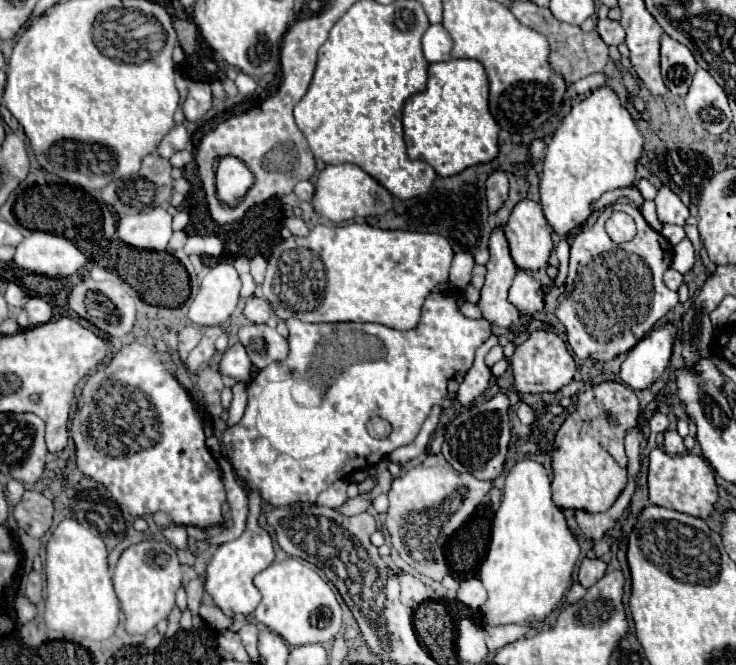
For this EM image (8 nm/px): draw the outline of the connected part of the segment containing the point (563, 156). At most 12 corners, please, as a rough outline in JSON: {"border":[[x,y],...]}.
{"border":[[611,88],[573,106],[539,184],[557,234],[629,186],[643,136]]}

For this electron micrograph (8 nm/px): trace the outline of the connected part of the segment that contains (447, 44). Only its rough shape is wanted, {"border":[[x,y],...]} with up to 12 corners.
{"border":[[441,24],[427,28],[423,54],[429,62],[449,60],[453,40]]}

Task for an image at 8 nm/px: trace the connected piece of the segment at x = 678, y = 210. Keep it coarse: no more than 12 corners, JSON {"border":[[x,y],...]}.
{"border":[[663,186],[655,198],[661,224],[683,226],[689,208]]}

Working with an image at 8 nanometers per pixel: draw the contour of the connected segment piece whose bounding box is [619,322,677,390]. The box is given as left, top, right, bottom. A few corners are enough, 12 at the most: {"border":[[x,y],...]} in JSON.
{"border":[[657,326],[627,354],[619,376],[645,390],[669,366],[675,332]]}

